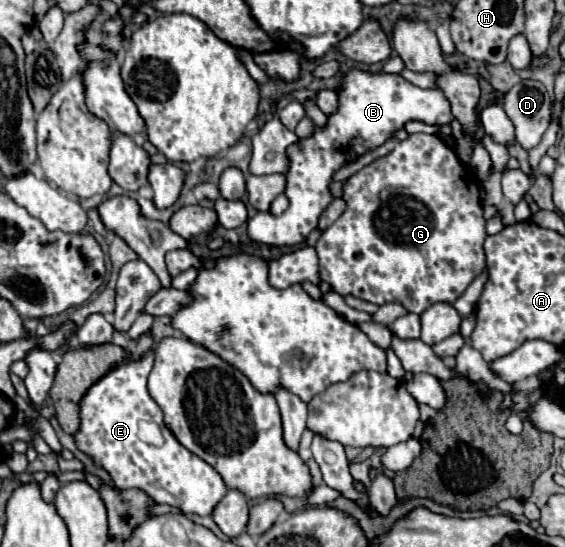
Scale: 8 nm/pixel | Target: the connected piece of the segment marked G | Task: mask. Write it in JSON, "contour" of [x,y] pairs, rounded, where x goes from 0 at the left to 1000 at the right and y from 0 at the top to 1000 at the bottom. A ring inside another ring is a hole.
{"contour":[[[724,243],[720,254],[706,258],[699,265],[699,272],[692,280],[685,280],[681,287],[664,291],[660,298],[646,302],[639,313],[632,313],[628,320],[621,320],[611,335],[607,335],[607,367],[611,367],[611,386],[604,389],[604,397],[579,415],[568,433],[561,437],[558,459],[565,470],[565,510],[582,517],[582,525],[589,532],[596,532],[600,539],[625,539],[632,547],[664,554],[664,558],[681,558],[692,550],[710,554],[724,572],[738,572],[745,576],[756,561],[763,561],[773,550],[788,550],[788,554],[805,554],[823,528],[830,525],[830,517],[858,492],[858,463],[855,463],[855,441],[862,433],[858,426],[858,397],[855,397],[855,378],[851,378],[851,335],[834,316],[827,316],[827,309],[819,305],[819,298],[812,294],[812,287],[805,283],[805,276],[773,247],[756,247],[756,243]]]}

